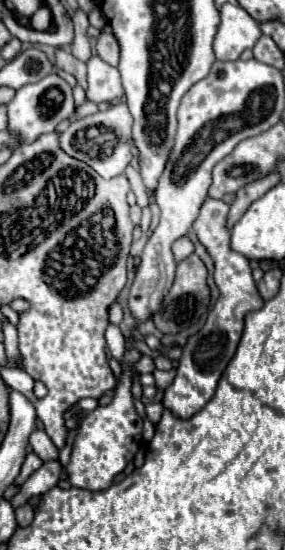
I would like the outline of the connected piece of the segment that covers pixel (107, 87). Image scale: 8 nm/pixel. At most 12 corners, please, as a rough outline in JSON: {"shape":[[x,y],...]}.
{"shape":[[98,56],[88,64],[88,100],[124,96],[118,68]]}

